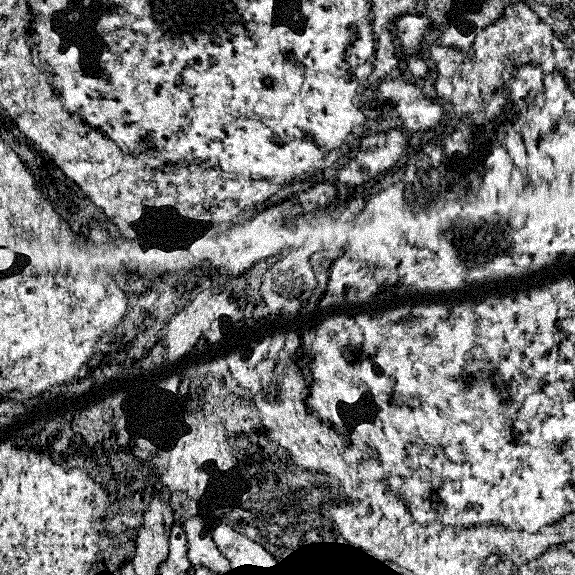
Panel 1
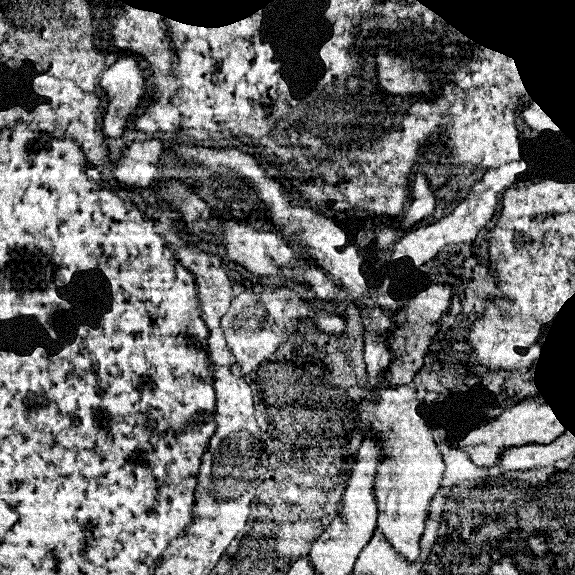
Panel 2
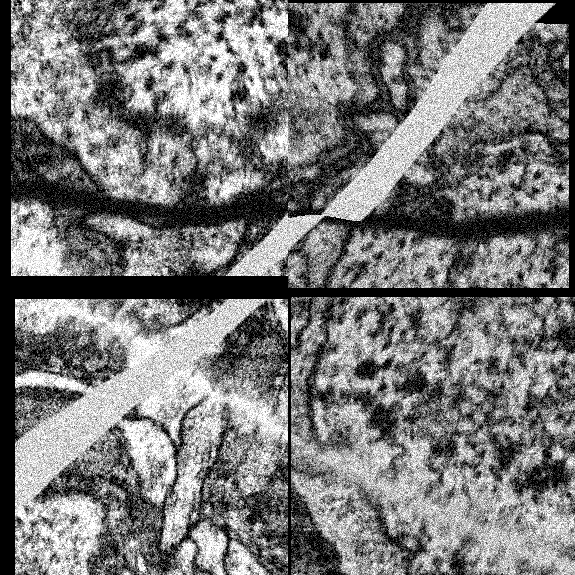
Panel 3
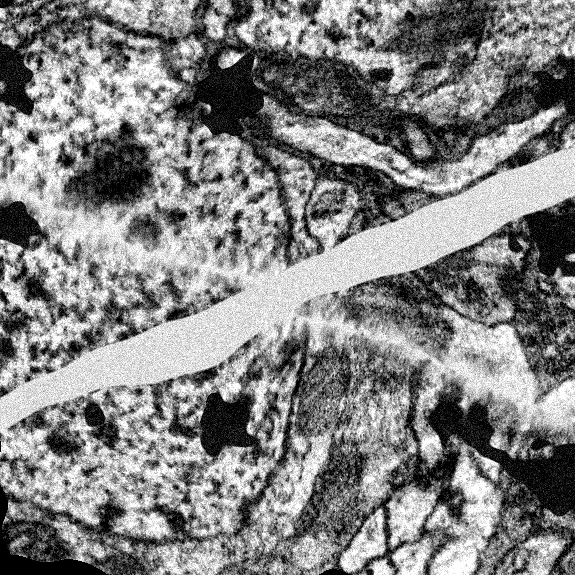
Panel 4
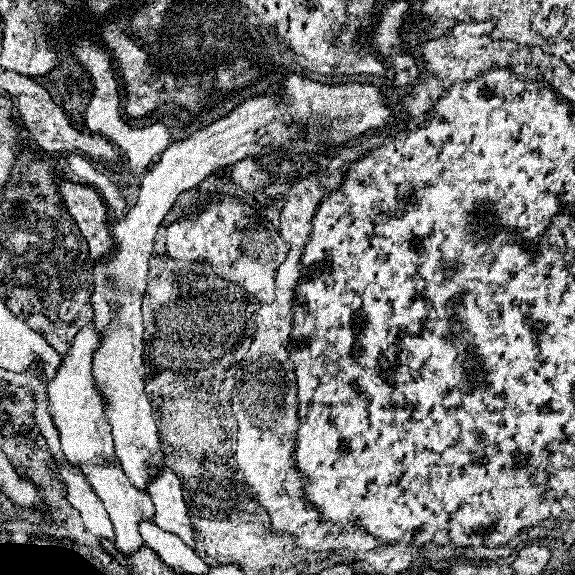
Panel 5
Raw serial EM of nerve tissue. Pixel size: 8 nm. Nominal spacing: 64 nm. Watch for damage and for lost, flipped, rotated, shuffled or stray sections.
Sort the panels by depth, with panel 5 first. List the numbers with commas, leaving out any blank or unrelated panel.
5, 2, 4, 3, 1

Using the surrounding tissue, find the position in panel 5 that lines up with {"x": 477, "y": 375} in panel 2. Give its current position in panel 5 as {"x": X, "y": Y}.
{"x": 38, "y": 274}

